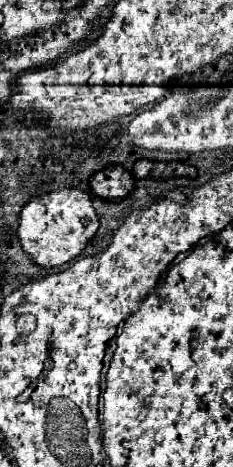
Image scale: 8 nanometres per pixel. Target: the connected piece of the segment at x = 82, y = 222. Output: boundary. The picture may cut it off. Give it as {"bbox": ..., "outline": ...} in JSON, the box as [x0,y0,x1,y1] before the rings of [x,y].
{"bbox":[18,188,98,270],"outline":[[[72,188],[30,200],[22,208],[18,236],[24,252],[28,252],[32,262],[48,270],[74,260],[92,242],[96,230],[98,230],[98,218],[92,208],[88,192]]]}

